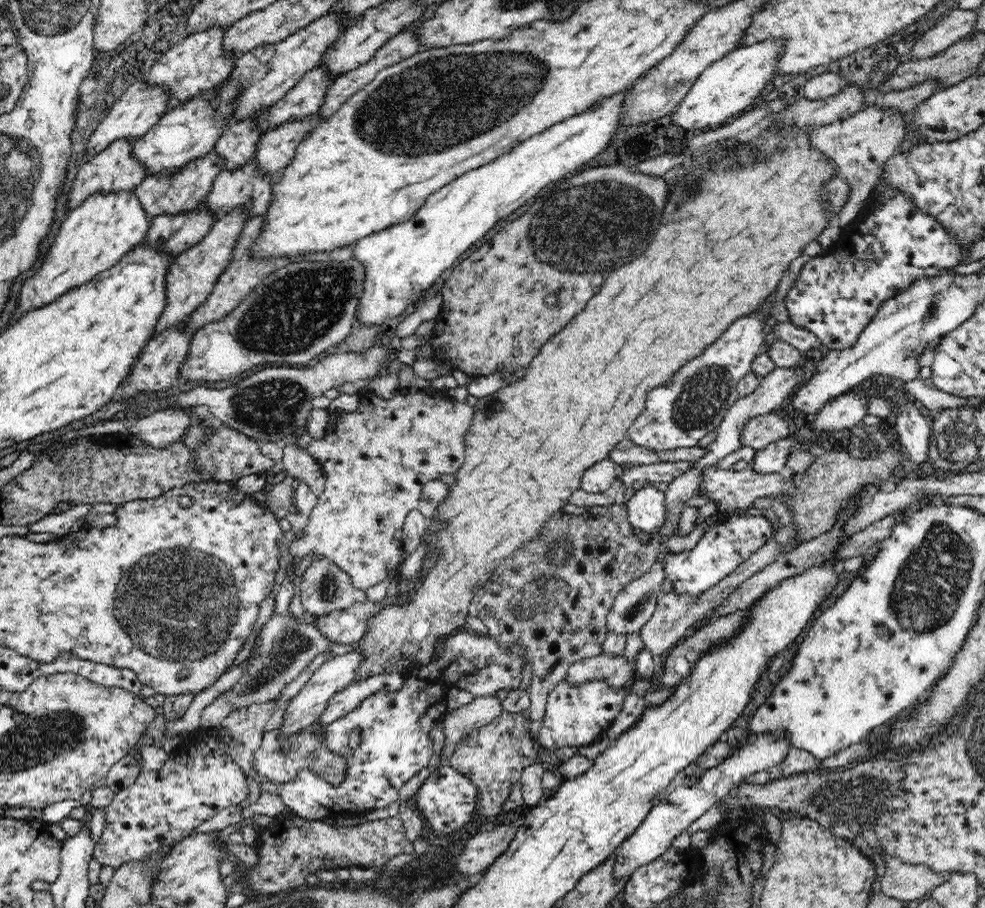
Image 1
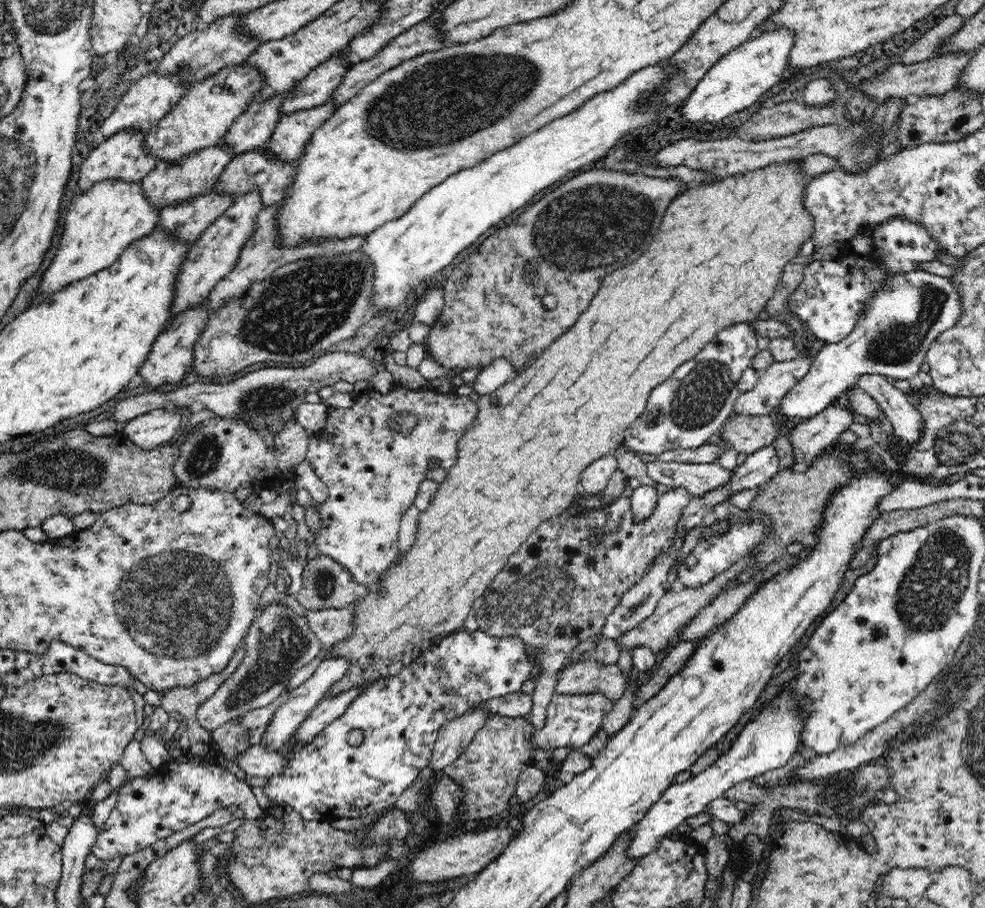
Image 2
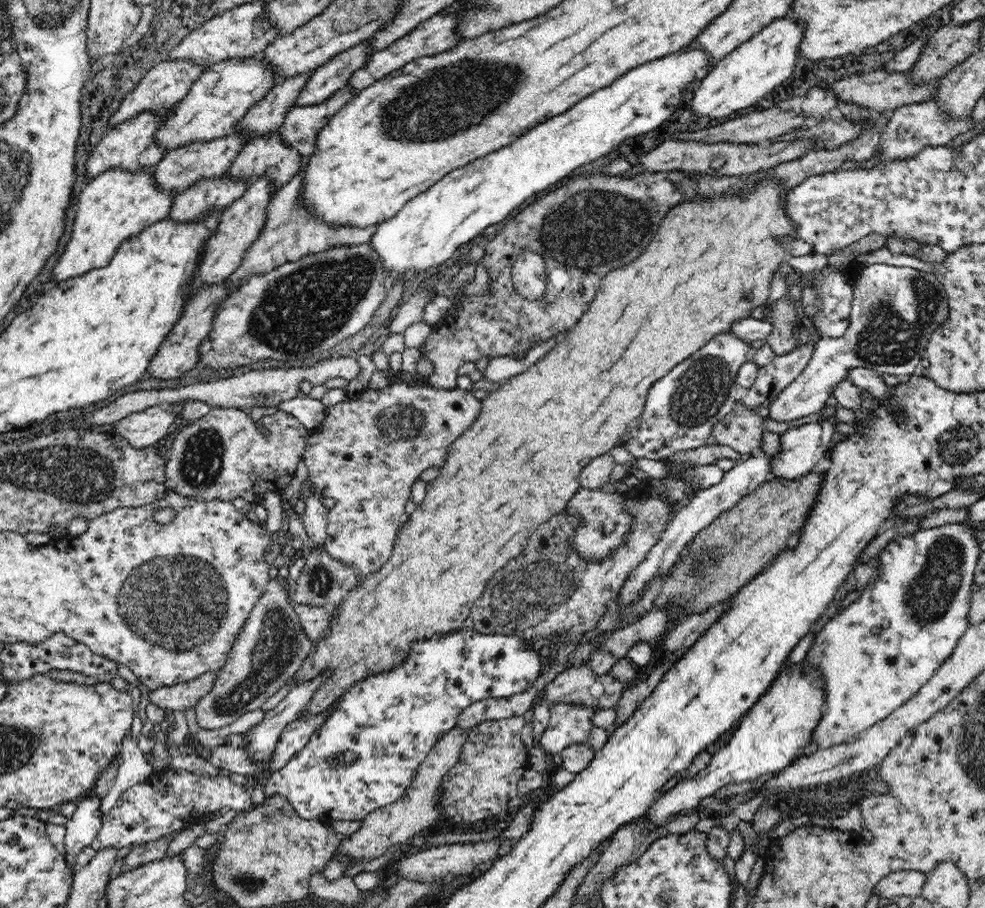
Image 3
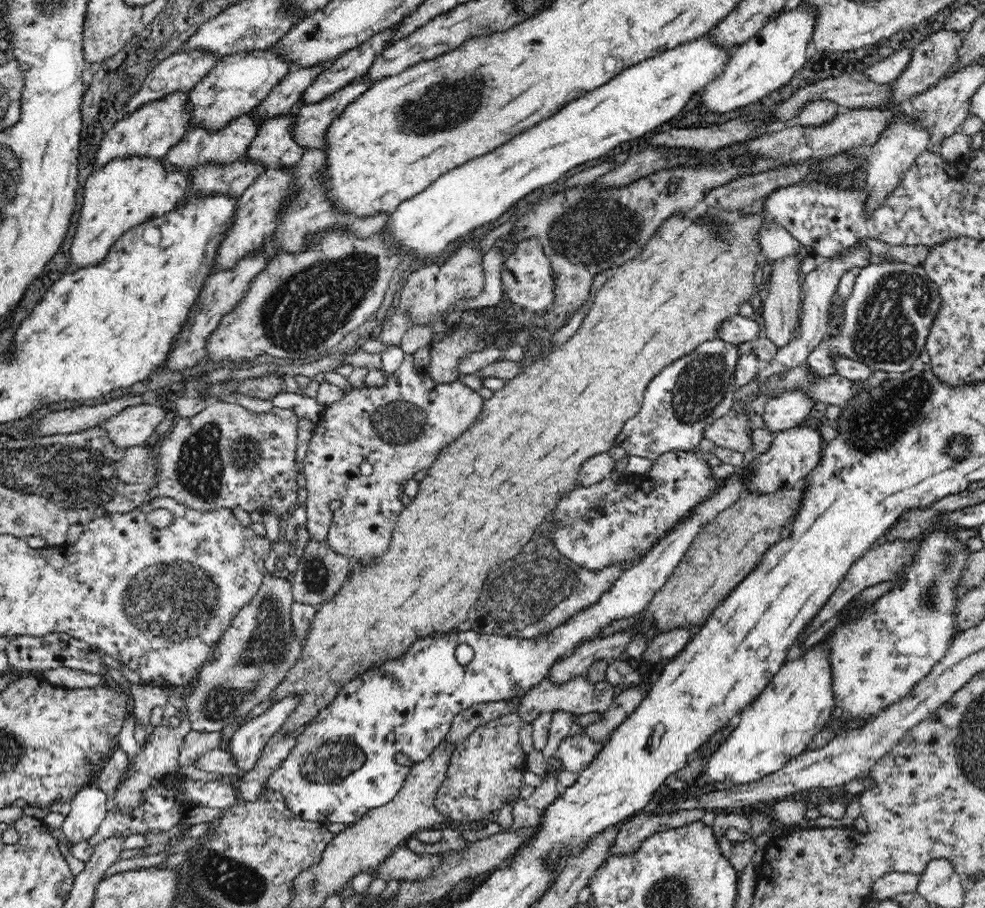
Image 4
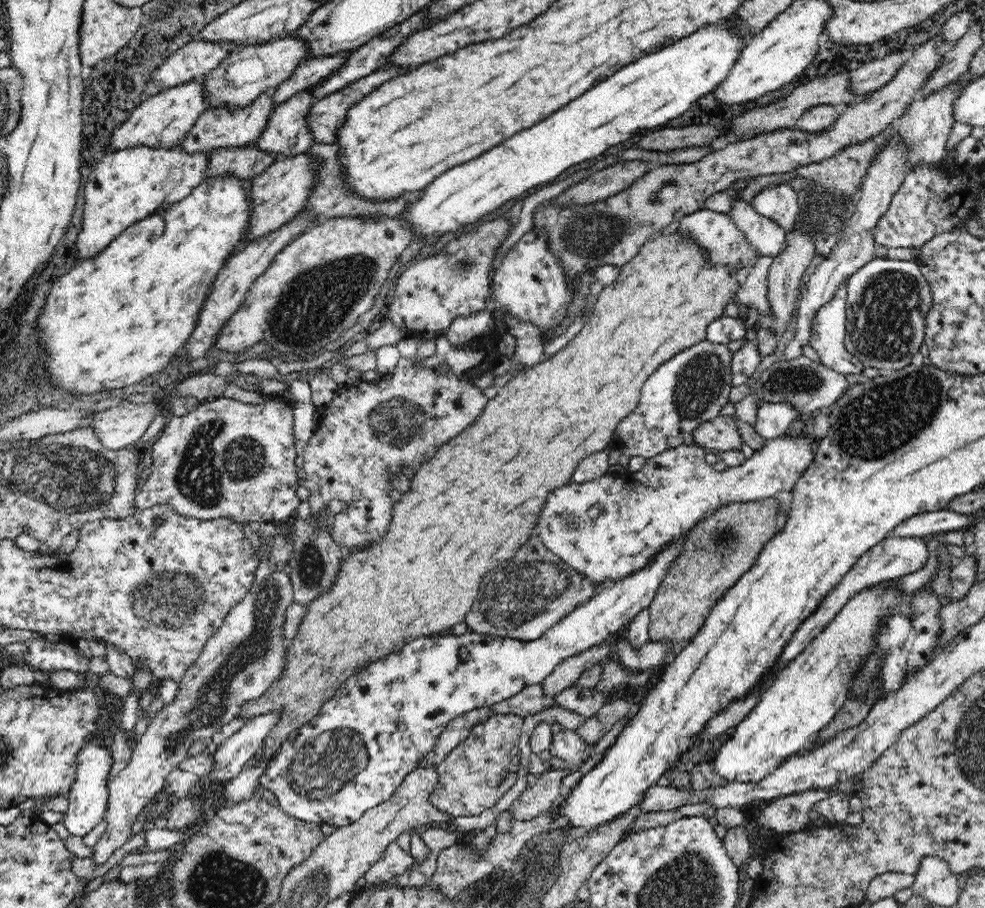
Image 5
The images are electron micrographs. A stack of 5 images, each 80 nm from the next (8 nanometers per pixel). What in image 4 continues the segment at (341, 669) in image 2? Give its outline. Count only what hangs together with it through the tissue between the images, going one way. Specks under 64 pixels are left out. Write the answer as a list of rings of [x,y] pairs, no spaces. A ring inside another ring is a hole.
[[[288,694],[270,710],[244,723],[231,737],[230,752],[243,773],[252,770],[265,751],[268,741],[283,728],[292,711],[301,701],[299,694]]]

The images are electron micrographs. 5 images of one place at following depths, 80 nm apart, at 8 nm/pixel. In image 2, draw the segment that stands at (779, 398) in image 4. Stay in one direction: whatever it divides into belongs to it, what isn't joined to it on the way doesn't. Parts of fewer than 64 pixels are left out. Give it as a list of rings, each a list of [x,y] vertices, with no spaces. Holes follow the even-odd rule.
[[[928,271],[898,273],[875,294],[854,332],[838,344],[824,345],[806,378],[796,383],[781,400],[779,412],[791,418],[812,418],[838,400],[842,392],[856,386],[866,374],[876,374],[889,380],[916,377],[921,372],[930,345],[942,332],[954,328],[964,314],[964,297],[955,282]]]

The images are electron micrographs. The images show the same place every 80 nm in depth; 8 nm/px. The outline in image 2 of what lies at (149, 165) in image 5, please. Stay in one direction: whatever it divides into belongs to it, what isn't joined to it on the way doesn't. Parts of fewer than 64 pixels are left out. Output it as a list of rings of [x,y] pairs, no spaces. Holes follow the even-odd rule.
[[[103,180],[85,193],[76,194],[65,216],[58,249],[38,284],[42,301],[50,299],[70,283],[112,266],[129,244],[143,239],[155,229],[159,212],[160,209],[144,197],[140,181]]]

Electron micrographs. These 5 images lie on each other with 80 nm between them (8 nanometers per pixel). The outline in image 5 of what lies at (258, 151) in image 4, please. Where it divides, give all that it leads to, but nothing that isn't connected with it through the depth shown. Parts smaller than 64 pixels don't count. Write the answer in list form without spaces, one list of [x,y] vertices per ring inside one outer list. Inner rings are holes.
[[[309,89],[294,95],[292,100],[275,108],[268,116],[266,128],[254,145],[280,159],[306,153],[312,146],[312,131],[308,127],[308,109],[314,104]]]

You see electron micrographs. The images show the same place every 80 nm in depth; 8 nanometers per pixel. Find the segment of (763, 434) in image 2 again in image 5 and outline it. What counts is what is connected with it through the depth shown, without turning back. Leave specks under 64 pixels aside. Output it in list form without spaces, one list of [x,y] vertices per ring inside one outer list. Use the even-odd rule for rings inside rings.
[[[720,415],[700,424],[696,428],[696,445],[713,448],[717,454],[724,451],[736,451],[743,448],[744,439],[740,437],[735,415]]]

